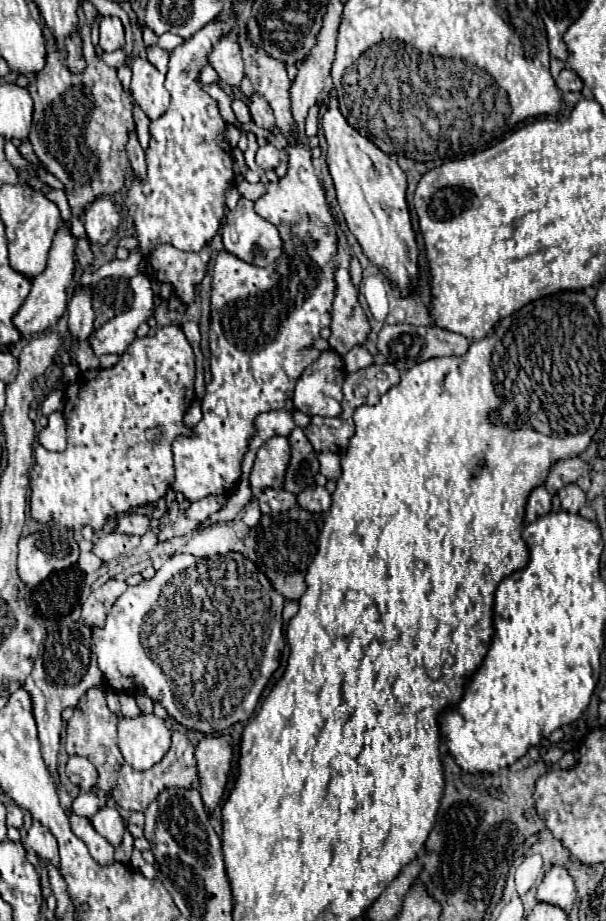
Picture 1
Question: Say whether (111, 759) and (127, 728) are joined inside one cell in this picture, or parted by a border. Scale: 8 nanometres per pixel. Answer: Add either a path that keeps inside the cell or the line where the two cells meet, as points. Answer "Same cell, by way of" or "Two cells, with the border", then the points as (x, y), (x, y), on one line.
Two cells, with the border (119, 717), (117, 723), (118, 748), (124, 760), (134, 770), (144, 771), (150, 769), (154, 764), (162, 760), (170, 749), (172, 729)

